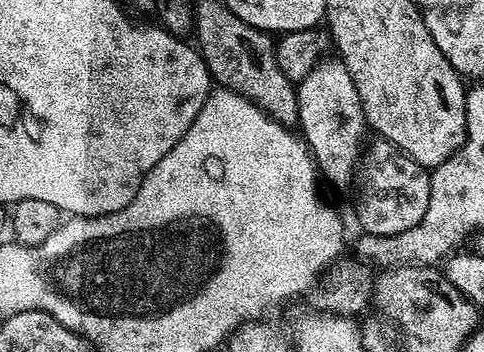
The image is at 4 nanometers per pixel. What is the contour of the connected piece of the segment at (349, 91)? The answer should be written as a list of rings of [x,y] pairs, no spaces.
[[[324,58],[300,80],[296,95],[298,126],[322,178],[324,175],[337,189],[352,188],[363,151],[363,131],[367,129],[352,75],[341,59]]]

